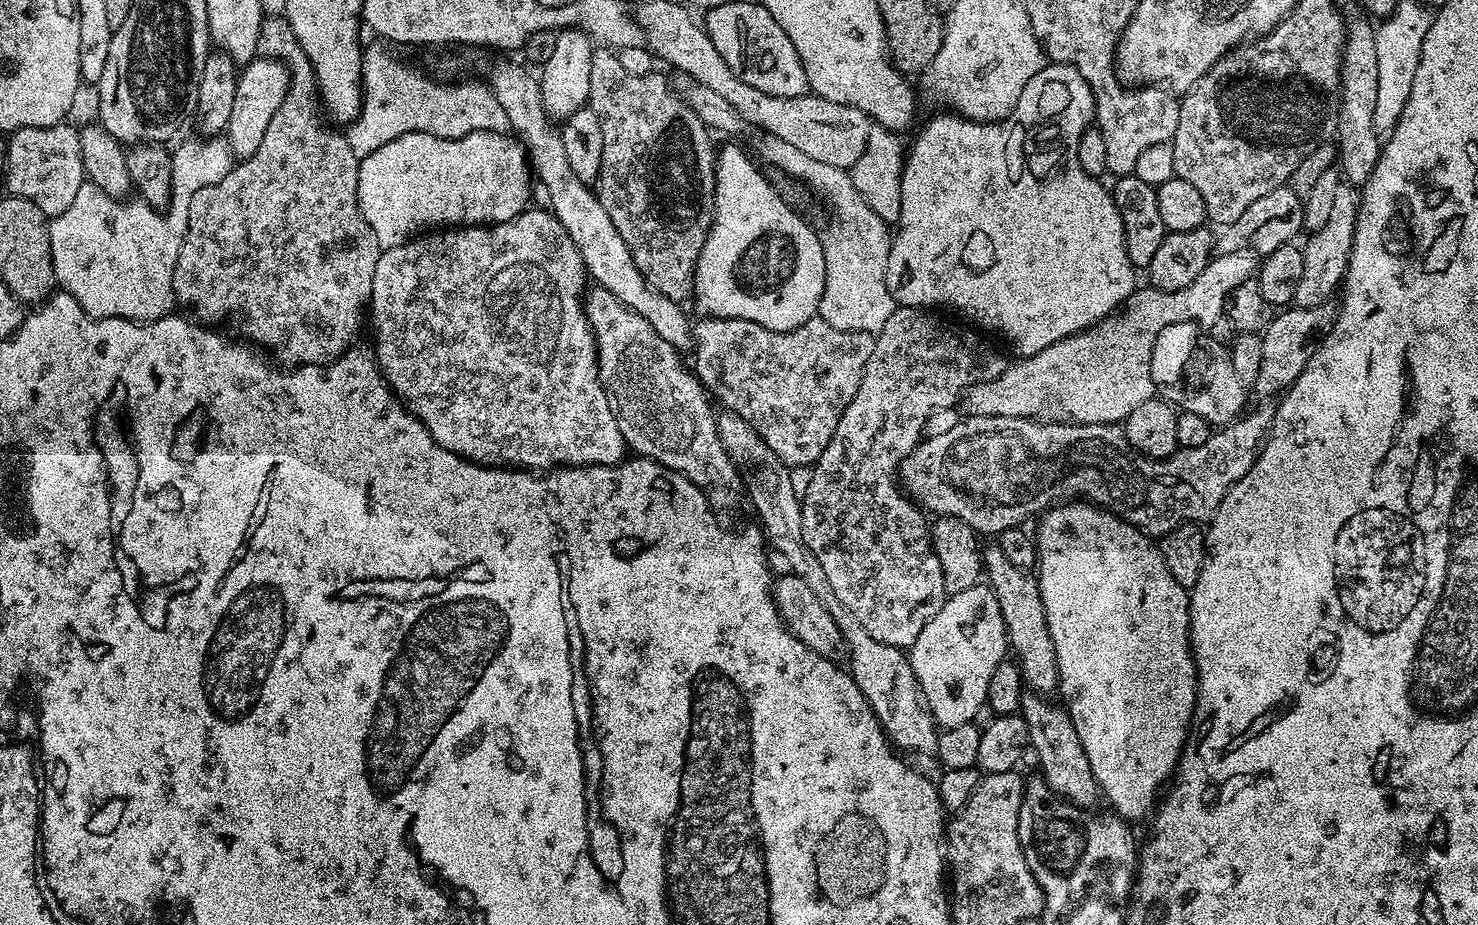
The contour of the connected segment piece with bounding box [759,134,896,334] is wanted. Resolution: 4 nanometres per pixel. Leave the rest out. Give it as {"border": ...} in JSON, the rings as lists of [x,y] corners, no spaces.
{"border":[[[764,134],[759,137],[760,156],[768,164],[777,164],[796,180],[814,190],[822,190],[823,196],[832,206],[832,219],[819,233],[823,258],[826,265],[826,283],[822,290],[819,319],[838,326],[838,330],[851,332],[880,332],[890,314],[896,309],[893,296],[886,286],[886,262],[892,248],[892,232],[889,223],[883,221],[860,196],[847,169],[828,166],[806,158],[802,150],[794,150],[790,142]]]}

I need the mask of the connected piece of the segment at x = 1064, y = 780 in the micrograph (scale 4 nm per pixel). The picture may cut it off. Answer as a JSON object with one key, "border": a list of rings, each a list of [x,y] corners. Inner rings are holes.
{"border":[[[1025,691],[1019,711],[1028,727],[1031,751],[1036,751],[1040,759],[1040,768],[1044,771],[1042,778],[1061,800],[1068,800],[1085,810],[1095,809],[1095,804],[1101,803],[1102,793],[1094,778],[1094,770],[1090,770],[1090,758],[1086,758],[1086,750],[1082,750],[1082,738],[1078,738],[1078,730],[1074,730],[1067,708],[1059,703],[1047,704],[1044,700],[1047,699],[1043,695]]]}

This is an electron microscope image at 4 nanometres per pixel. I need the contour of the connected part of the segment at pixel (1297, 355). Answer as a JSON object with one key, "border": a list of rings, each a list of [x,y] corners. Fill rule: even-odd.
{"border":[[[1329,302],[1310,306],[1309,308],[1285,307],[1277,311],[1269,326],[1262,333],[1262,366],[1258,370],[1258,378],[1254,385],[1254,392],[1264,396],[1260,398],[1279,397],[1285,390],[1291,388],[1298,374],[1306,370],[1306,362],[1318,350],[1318,346],[1330,334],[1334,326],[1338,308],[1335,303]]]}

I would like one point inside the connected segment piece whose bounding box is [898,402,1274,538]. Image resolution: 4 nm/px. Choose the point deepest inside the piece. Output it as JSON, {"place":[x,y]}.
{"place":[993,473]}

